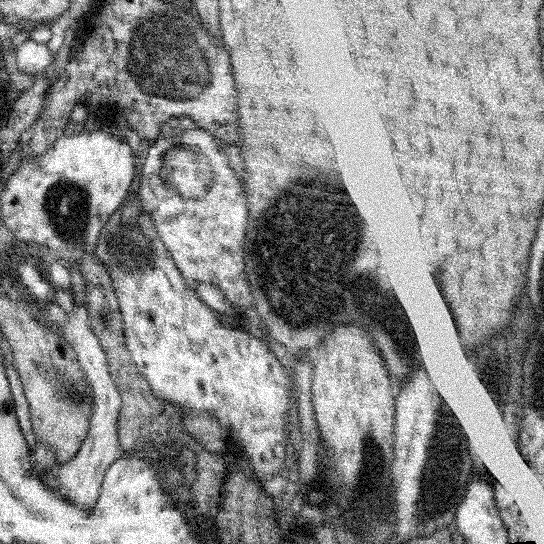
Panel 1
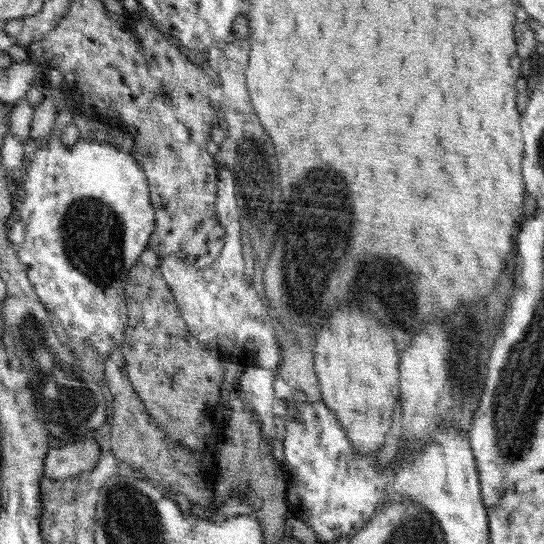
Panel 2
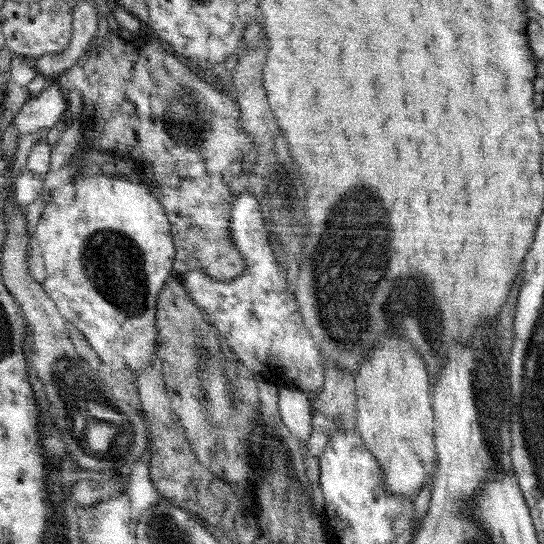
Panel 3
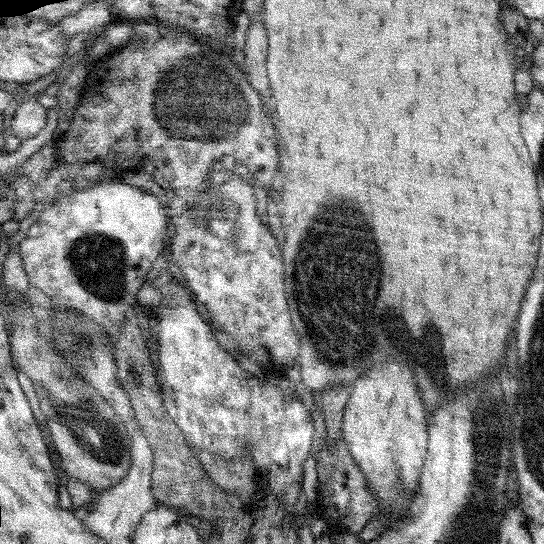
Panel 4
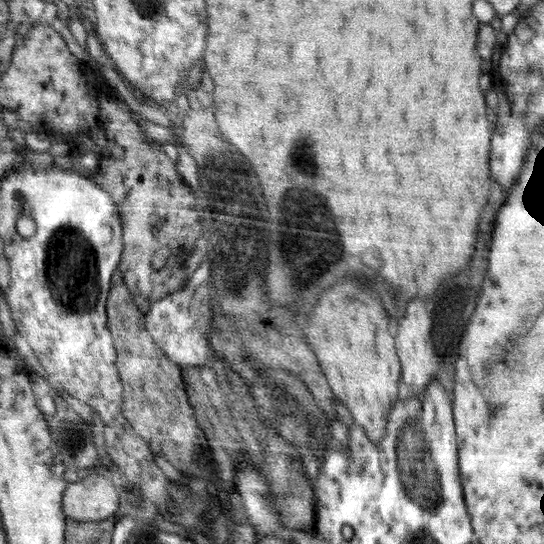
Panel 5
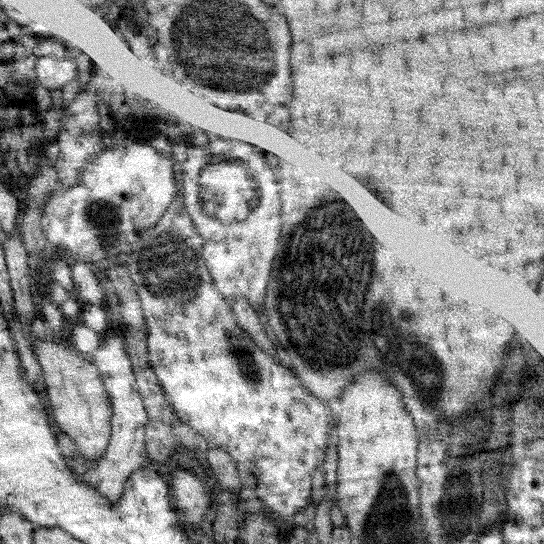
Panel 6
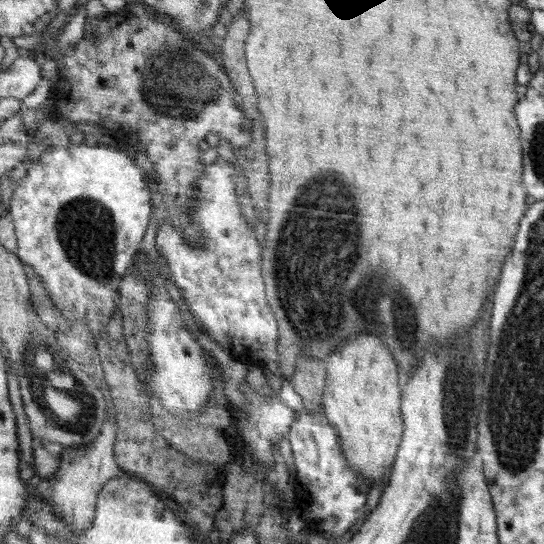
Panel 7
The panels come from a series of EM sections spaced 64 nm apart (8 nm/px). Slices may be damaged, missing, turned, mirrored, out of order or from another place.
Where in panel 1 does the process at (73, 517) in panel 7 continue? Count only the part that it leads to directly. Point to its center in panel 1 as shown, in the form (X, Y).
(81, 479)

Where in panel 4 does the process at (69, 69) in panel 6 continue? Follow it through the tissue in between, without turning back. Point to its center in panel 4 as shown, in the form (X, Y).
(32, 118)

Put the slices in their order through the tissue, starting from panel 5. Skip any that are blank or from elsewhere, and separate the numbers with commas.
5, 2, 3, 7, 4, 1, 6

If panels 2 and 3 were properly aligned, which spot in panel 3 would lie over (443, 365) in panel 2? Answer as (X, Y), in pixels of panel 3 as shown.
(467, 376)

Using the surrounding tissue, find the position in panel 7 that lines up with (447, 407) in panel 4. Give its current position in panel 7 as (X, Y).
(420, 391)

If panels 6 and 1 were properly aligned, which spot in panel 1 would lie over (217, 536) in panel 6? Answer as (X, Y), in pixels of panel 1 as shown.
(201, 505)

